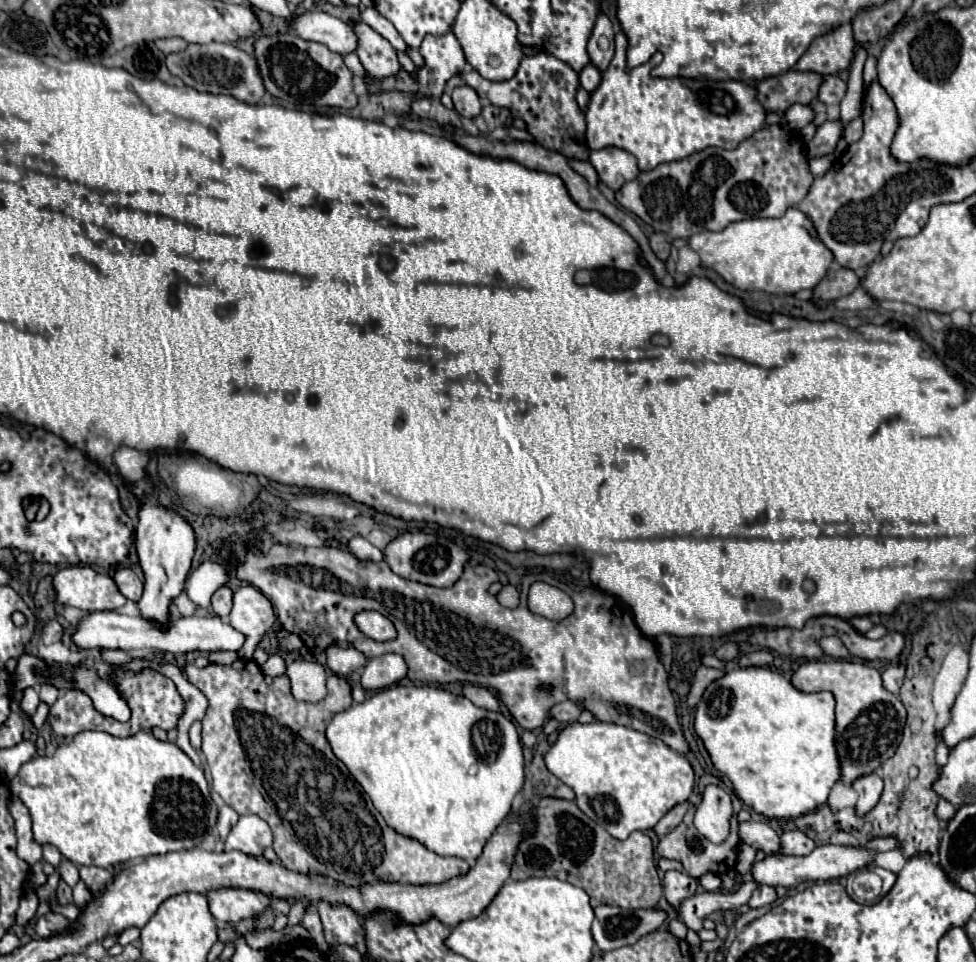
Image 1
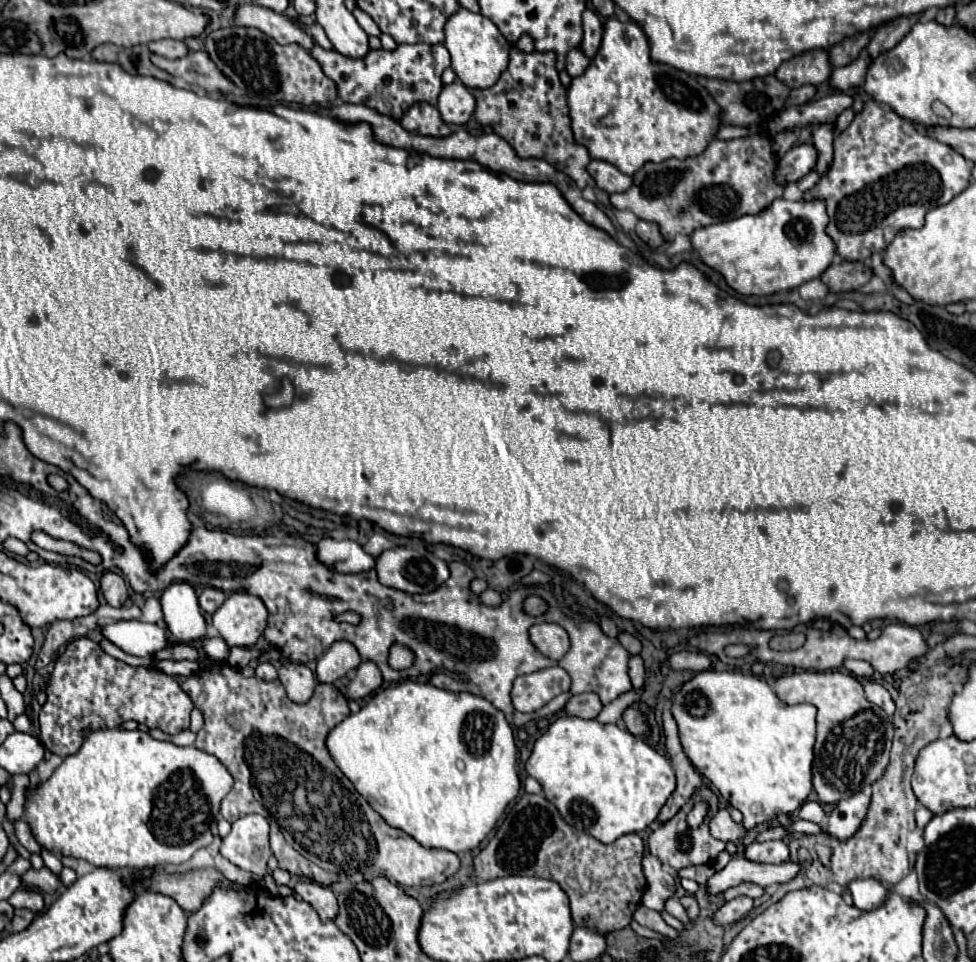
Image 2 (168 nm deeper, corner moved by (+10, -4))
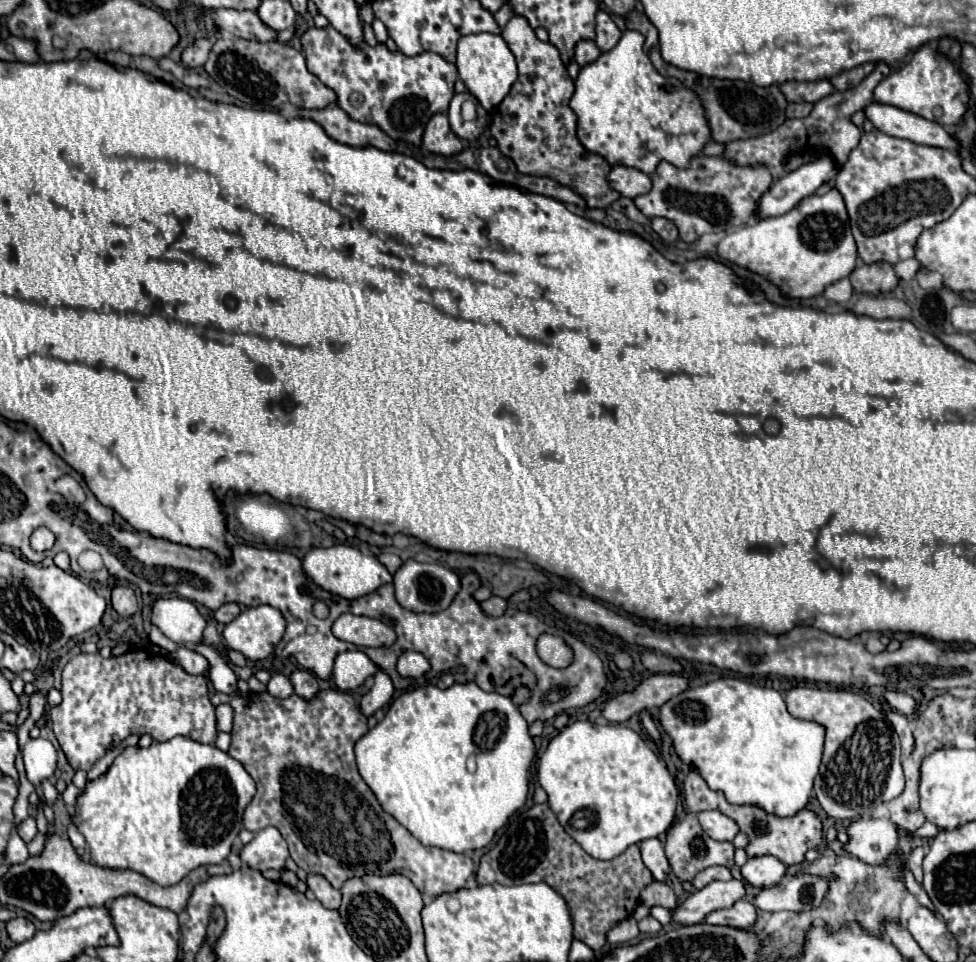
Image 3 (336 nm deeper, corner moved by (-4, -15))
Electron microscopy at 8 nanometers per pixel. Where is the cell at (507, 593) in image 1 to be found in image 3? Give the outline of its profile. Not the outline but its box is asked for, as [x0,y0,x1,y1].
[480,596,506,616]

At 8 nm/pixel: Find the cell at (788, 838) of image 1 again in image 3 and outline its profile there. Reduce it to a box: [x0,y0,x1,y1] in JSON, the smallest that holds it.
[740,856,788,888]

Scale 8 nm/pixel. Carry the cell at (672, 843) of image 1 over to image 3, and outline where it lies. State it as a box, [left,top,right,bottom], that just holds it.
[666,814,734,880]

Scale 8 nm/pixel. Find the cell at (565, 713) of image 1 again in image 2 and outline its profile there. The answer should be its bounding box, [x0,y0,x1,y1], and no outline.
[564,693,602,719]

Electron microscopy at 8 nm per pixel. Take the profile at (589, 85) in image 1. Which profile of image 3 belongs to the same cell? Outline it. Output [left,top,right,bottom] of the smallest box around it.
[574,40,600,66]

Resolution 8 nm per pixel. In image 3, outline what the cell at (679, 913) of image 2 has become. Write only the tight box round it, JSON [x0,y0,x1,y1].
[640,880,678,910]

